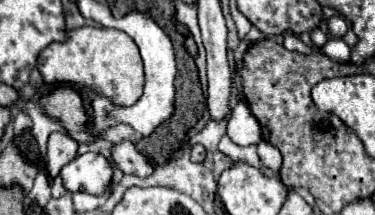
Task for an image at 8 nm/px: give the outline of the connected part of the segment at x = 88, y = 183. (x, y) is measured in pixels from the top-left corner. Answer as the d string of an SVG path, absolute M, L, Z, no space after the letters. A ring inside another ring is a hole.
M88 152L68 162L60 176L68 192L104 194L106 186L112 182L112 164L104 156Z

